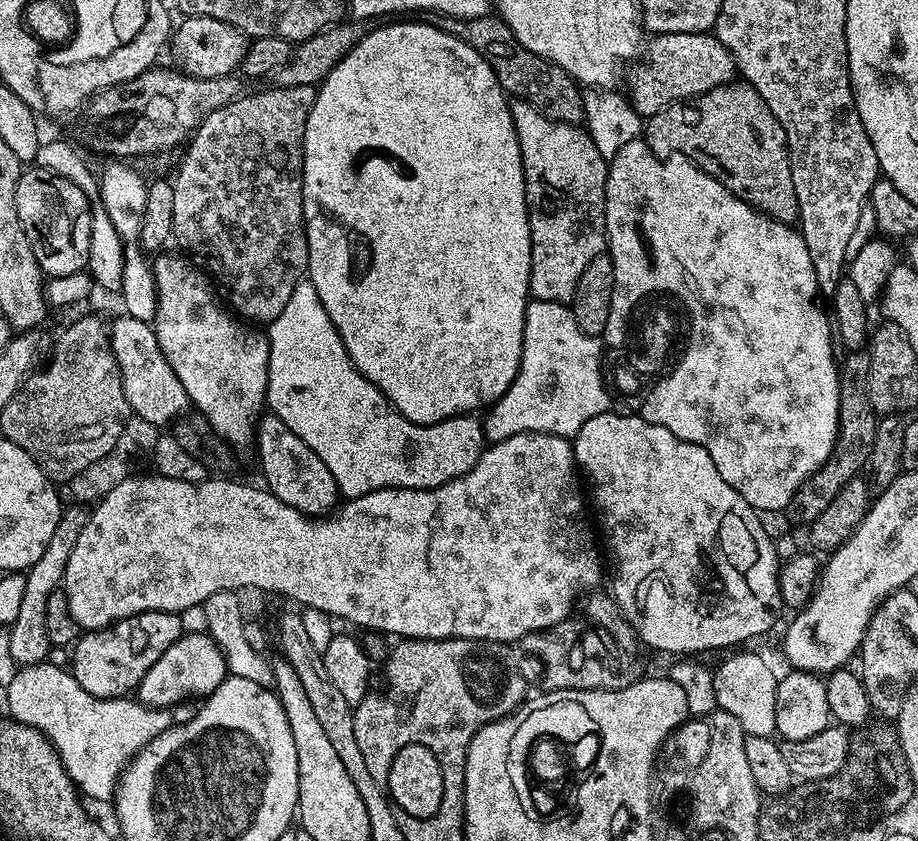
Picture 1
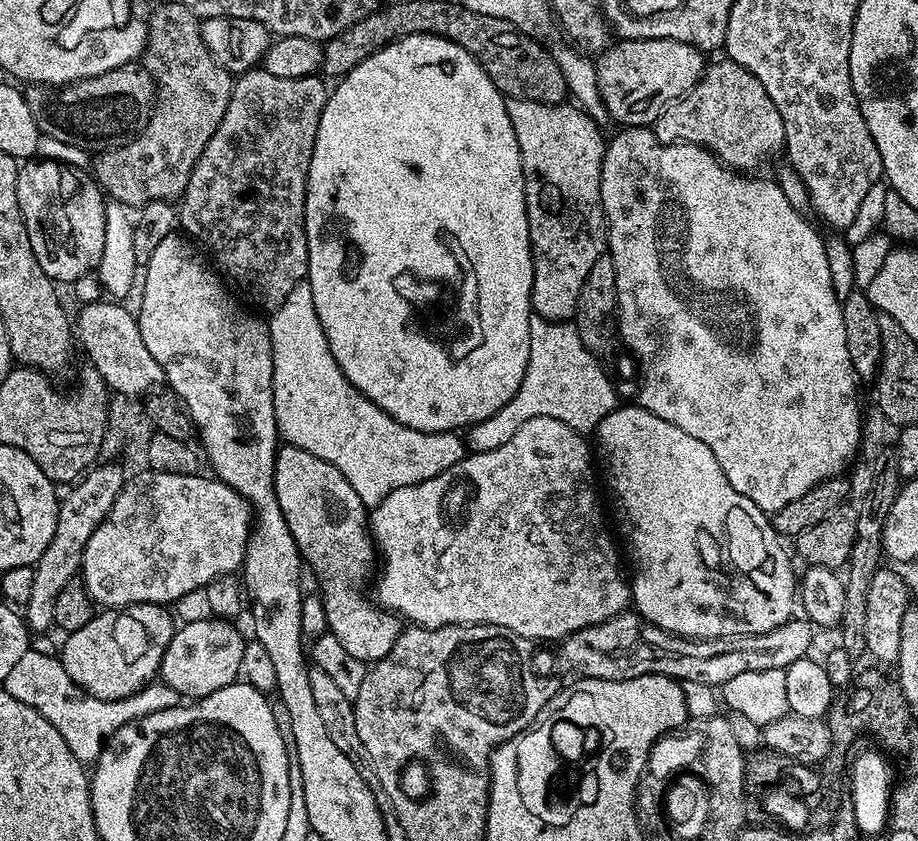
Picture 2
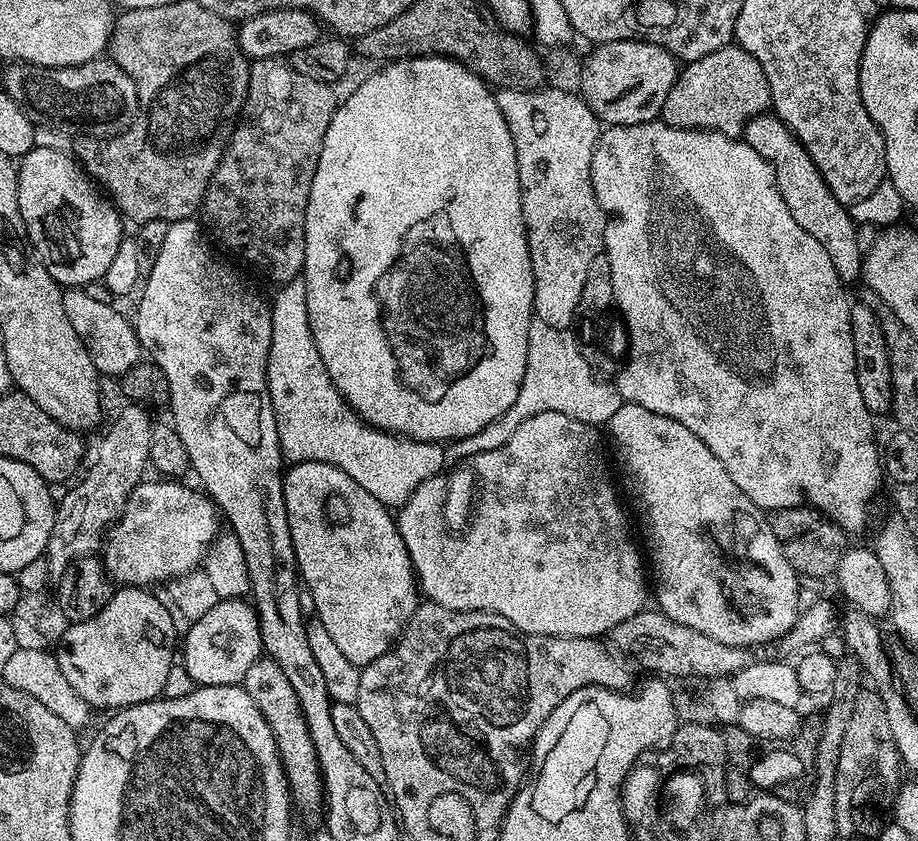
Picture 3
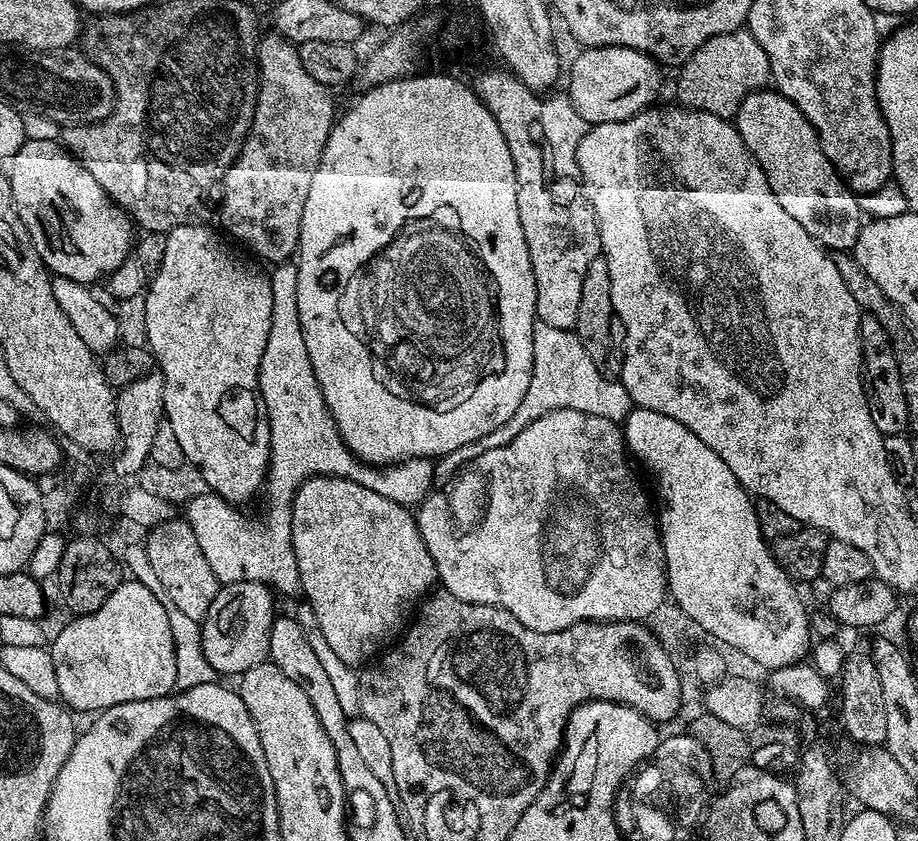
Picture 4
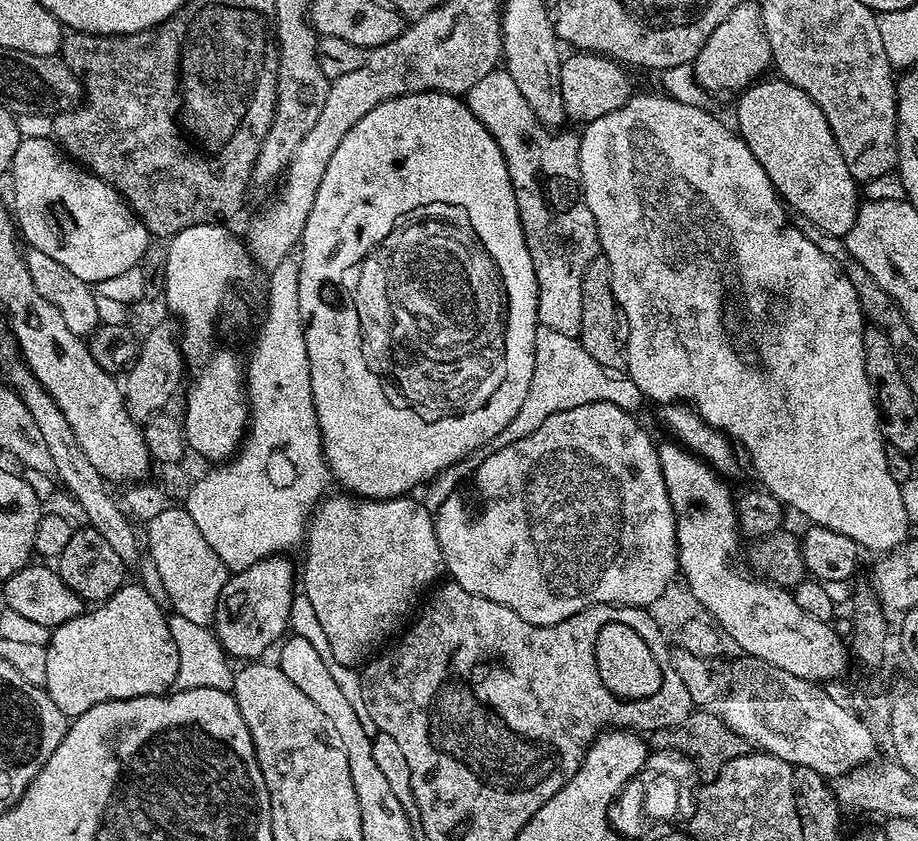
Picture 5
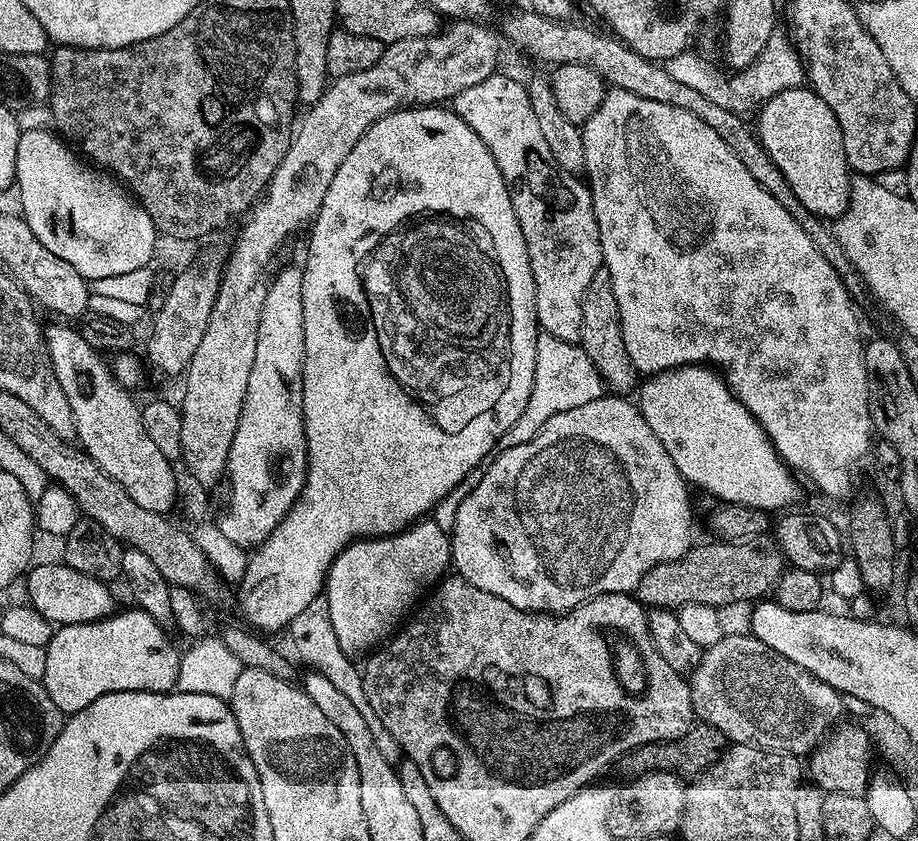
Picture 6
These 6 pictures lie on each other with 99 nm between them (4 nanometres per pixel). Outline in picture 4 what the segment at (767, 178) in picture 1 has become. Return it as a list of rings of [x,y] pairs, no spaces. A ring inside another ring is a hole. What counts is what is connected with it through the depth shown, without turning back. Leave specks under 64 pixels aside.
[[[743,27],[702,42],[702,46],[690,54],[688,61],[679,65],[678,72],[676,96],[683,107],[725,118],[735,117],[743,100],[751,92],[763,89],[772,74],[766,50],[762,50],[762,46],[758,46],[758,38]]]

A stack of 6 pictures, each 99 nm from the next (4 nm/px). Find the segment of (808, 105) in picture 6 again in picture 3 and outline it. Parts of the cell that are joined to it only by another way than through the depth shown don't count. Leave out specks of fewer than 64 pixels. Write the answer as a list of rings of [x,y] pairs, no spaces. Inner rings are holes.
[[[767,112],[752,118],[742,133],[743,139],[752,149],[766,158],[775,174],[782,200],[789,207],[794,222],[806,233],[813,235],[822,243],[823,249],[834,265],[835,273],[845,284],[851,284],[863,275],[863,251],[857,246],[856,222],[849,209],[834,198],[833,192],[826,186],[821,172],[814,166],[813,159],[791,130],[775,114]]]

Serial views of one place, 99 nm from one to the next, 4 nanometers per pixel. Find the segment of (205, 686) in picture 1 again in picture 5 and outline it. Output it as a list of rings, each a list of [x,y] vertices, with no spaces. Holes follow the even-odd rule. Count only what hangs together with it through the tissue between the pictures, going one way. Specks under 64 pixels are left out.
[[[280,554],[268,556],[254,566],[229,575],[220,595],[220,606],[216,609],[214,621],[216,637],[229,657],[237,661],[240,659],[240,662],[255,661],[289,631],[288,619],[294,595],[292,587],[295,584],[297,587],[298,580],[292,577],[291,562],[284,559],[288,558]]]

